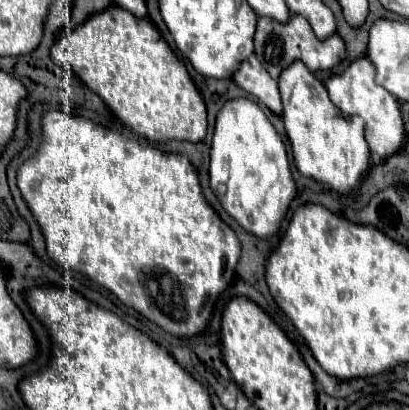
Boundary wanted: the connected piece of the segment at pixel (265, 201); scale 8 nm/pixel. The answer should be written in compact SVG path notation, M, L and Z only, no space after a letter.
M231 99L217 113L211 145L211 189L223 209L249 233L273 237L297 193L287 151L261 107L251 99Z

